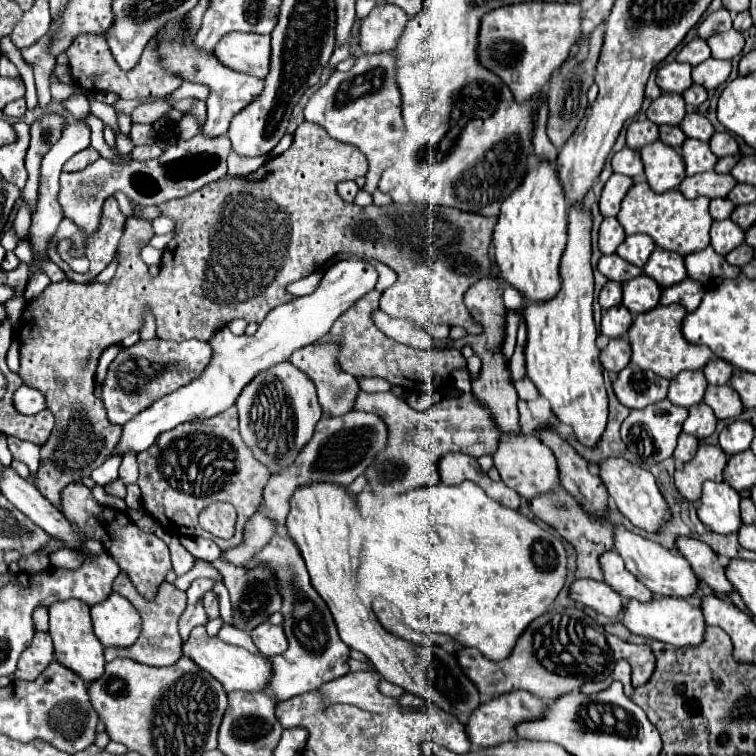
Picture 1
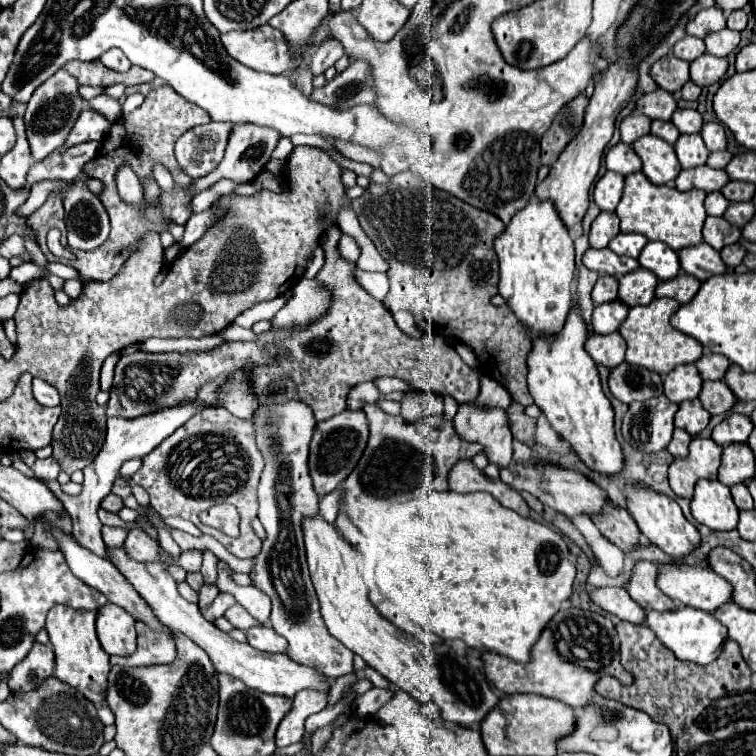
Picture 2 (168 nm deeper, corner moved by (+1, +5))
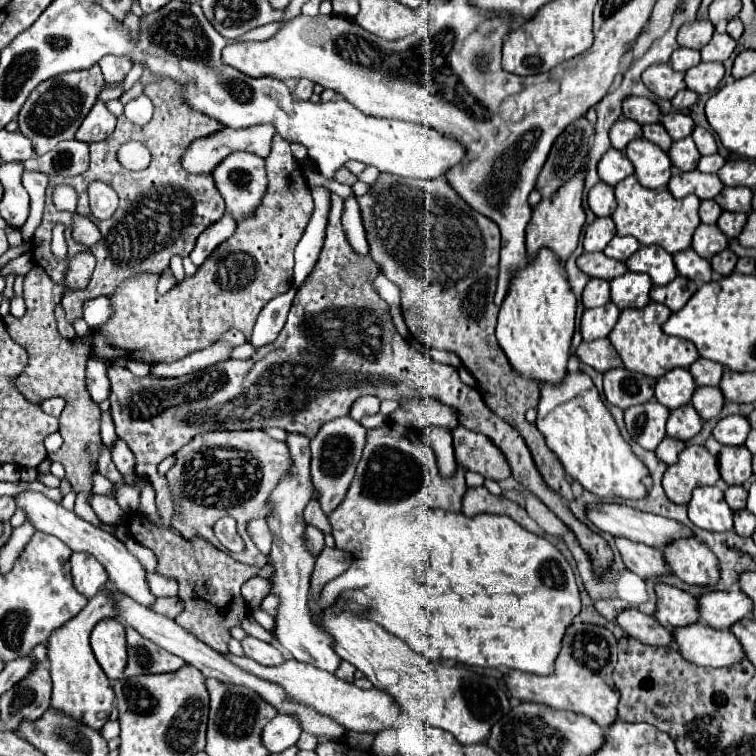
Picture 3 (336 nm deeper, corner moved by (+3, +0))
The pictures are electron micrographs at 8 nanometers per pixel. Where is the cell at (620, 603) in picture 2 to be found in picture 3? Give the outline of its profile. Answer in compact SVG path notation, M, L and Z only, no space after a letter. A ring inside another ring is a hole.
M625 609L619 615L619 627L631 635L633 639L639 639L645 645L653 647L669 647L673 643L673 633L661 627L655 617L645 615L637 609Z

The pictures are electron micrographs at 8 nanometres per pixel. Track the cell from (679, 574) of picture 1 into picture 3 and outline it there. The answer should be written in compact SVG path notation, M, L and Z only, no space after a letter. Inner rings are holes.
M741 589L729 591L711 591L699 597L701 607L701 623L729 631L737 621L745 619L753 611L753 601Z

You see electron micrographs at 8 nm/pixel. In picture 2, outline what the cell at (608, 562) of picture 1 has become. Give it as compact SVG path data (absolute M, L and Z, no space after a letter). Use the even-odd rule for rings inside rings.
M637 560L633 574L623 588L643 610L671 610L675 604L655 586L655 574L657 566L653 562Z

